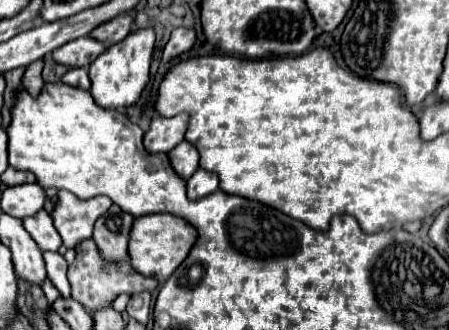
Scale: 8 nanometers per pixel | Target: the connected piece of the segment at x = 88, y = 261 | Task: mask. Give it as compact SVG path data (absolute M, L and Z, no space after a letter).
M85 239L81 243L77 243L75 247L75 261L69 265L67 271L69 283L71 283L71 297L75 301L79 301L89 313L105 307L107 303L111 303L119 293L139 293L139 291L153 291L157 287L157 281L153 277L145 277L141 273L137 273L129 261L119 263L117 267L105 265L105 261L101 261L97 245L93 239Z

